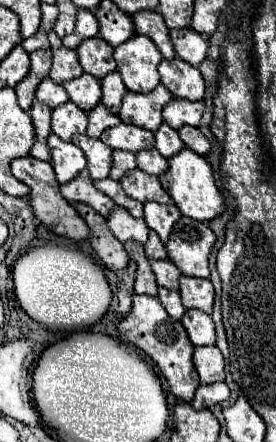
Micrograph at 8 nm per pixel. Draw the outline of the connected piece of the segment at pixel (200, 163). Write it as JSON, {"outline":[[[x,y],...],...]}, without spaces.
{"outline":[[[183,148],[177,156],[169,158],[169,170],[165,174],[161,174],[159,180],[161,180],[163,188],[169,192],[169,196],[175,200],[175,204],[183,216],[189,216],[199,222],[209,222],[225,210],[225,200],[215,184],[211,164],[205,160],[205,156],[193,154],[193,150],[189,150],[189,148]]]}

